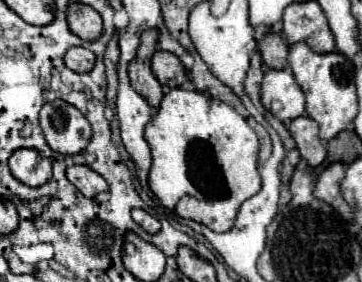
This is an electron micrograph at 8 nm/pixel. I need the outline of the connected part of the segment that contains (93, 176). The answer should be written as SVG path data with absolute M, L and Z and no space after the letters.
M69 166L67 168L67 178L87 198L95 198L97 194L107 192L107 188L109 188L105 178L99 176L97 172L93 172L89 166Z

